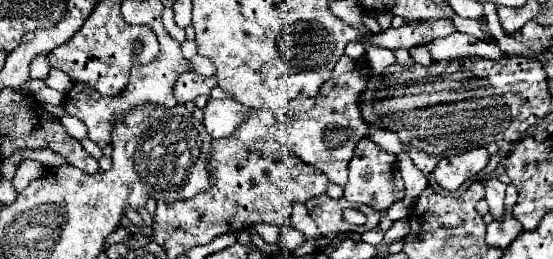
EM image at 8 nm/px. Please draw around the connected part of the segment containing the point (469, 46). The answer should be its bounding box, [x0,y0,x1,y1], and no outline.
[422,32,504,60]

